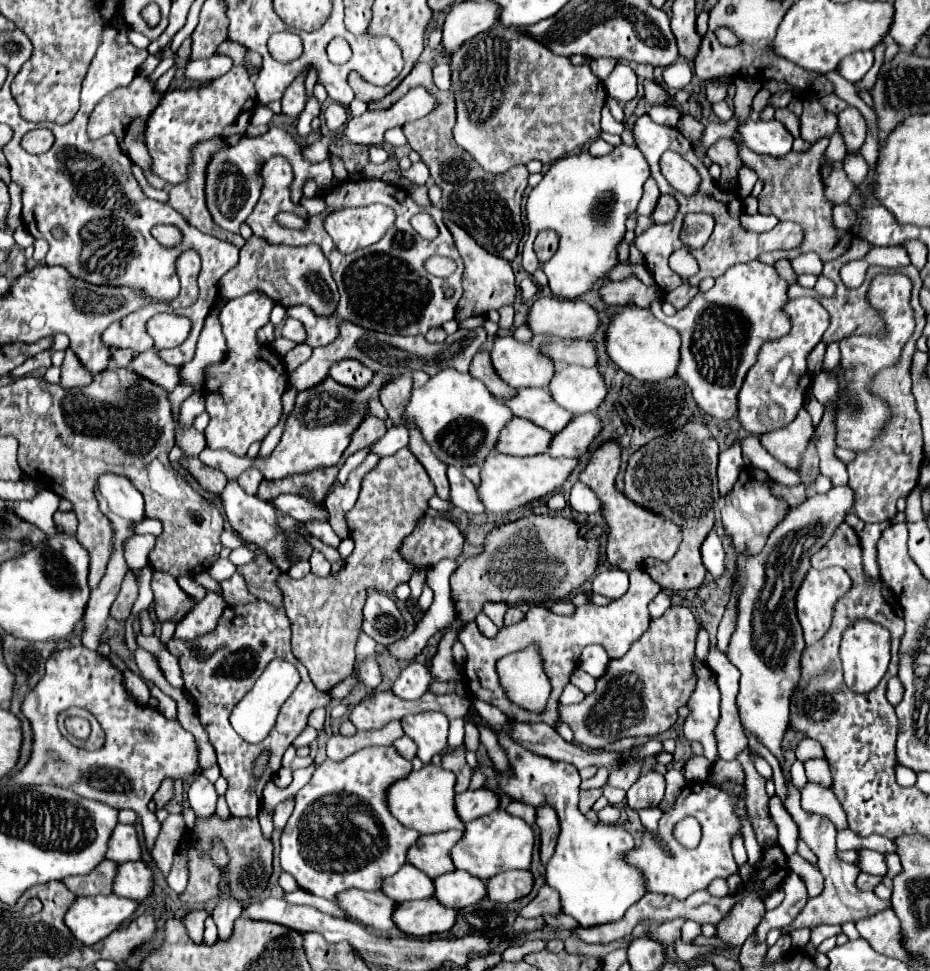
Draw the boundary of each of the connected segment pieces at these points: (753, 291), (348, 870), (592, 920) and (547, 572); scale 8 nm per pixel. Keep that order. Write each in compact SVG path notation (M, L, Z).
M746 262L732 266L724 276L716 278L716 284L708 292L698 292L686 308L678 310L674 316L664 316L660 304L652 304L652 314L660 318L664 324L676 328L682 336L682 350L680 350L680 368L678 376L690 386L692 398L706 414L716 420L730 420L736 416L738 410L738 392L746 378L746 372L756 364L758 352L766 342L774 342L786 336L792 328L788 314L784 312L784 304L788 302L788 284L782 280L774 266L762 262Z
M370 746L370 748L362 748L360 752L354 752L352 756L348 756L346 760L342 762L334 762L334 760L324 760L318 770L312 774L310 782L296 794L296 804L294 804L294 812L282 832L282 838L280 838L280 864L282 864L282 870L292 874L296 878L296 882L306 888L310 894L314 896L320 896L320 898L326 898L326 900L332 900L336 902L336 896L344 890L350 890L350 888L360 888L360 890L380 890L382 886L382 880L396 874L404 864L406 864L406 852L412 844L416 844L416 840L420 838L420 832L412 830L412 828L406 828L404 824L400 824L388 810L388 804L386 804L386 794L388 794L388 788L396 782L396 780L402 780L406 778L408 774L412 772L412 764L408 760L404 760L394 746Z
M500 738L500 744L508 752L514 776L500 776L500 788L514 800L524 800L538 808L540 804L550 804L560 818L560 840L554 856L546 864L546 882L560 892L562 912L572 916L578 926L592 928L616 922L624 912L646 894L640 872L630 864L624 864L622 856L626 850L634 848L634 838L622 826L610 826L602 822L592 822L578 810L578 790L580 776L574 764L552 762L542 756L532 756L516 744Z
M560 514L554 516L528 516L500 528L494 528L480 556L468 558L450 578L452 600L460 624L444 632L432 658L432 674L438 680L456 678L456 664L452 656L452 644L458 640L462 626L474 621L486 602L504 604L546 604L566 598L580 588L598 566L598 542L594 538L582 538L580 526L574 520L566 520Z

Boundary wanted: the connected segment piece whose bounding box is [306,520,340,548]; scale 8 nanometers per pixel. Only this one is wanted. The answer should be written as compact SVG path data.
M326 520L326 522L312 522L312 524L306 524L306 530L308 530L308 534L320 538L320 540L322 540L324 544L328 544L328 546L338 548L338 544L340 544L338 534L332 530L332 526L328 524L328 520Z

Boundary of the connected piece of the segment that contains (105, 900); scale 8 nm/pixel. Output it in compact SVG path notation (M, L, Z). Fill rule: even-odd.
M116 894L76 898L66 912L66 922L80 942L96 944L120 928L120 924L126 922L138 906L140 902Z

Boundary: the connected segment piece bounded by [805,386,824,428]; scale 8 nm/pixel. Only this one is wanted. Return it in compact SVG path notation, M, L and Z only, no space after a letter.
M810 386L807 390L808 393L807 399L809 402L806 402L805 407L812 418L812 425L814 426L814 428L816 428L823 417L824 406L822 406L822 404L820 404L815 399L815 397L811 394L811 392L812 391Z

